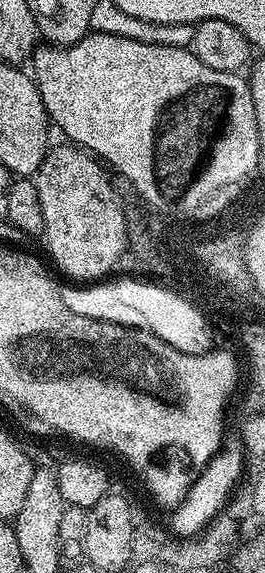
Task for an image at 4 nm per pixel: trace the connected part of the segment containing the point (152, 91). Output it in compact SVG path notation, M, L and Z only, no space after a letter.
M89 33L81 41L77 41L71 47L58 48L54 45L39 45L36 46L30 60L30 66L35 66L33 70L33 78L39 88L41 97L43 98L43 104L47 110L47 118L52 124L55 123L68 135L72 144L78 145L86 150L93 149L94 151L101 151L103 153L103 159L108 161L109 159L115 159L115 163L118 167L123 167L125 175L131 175L127 181L130 186L134 186L139 183L139 187L142 191L146 191L148 195L154 196L157 191L156 184L153 182L155 178L155 172L157 170L157 132L160 130L161 122L159 123L159 114L170 105L174 99L179 99L190 96L192 93L199 90L201 87L212 87L217 85L218 71L209 69L209 65L205 65L201 60L195 56L194 50L187 47L162 47L159 44L141 43L139 41L133 41L127 37L117 37L116 35L100 35L98 33Z

